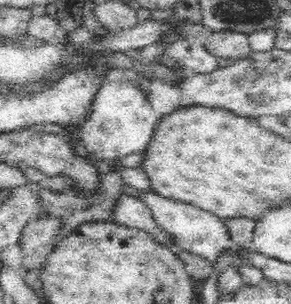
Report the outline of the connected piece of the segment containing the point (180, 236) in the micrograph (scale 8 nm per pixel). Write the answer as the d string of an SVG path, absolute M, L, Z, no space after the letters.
M145 191L137 192L136 196L140 197L144 201L144 204L150 208L150 211L154 213L156 223L160 225L160 228L173 236L173 239L179 244L181 250L187 250L192 254L201 256L212 264L215 264L217 258L220 258L222 255L232 255L234 262L230 265L234 265L238 269L244 285L258 285L262 280L267 279L266 274L262 272L261 268L254 266L251 262L247 262L250 247L241 246L241 244L236 244L232 240L226 220L214 215L212 212L202 210L202 208L159 196L152 191L149 193Z

